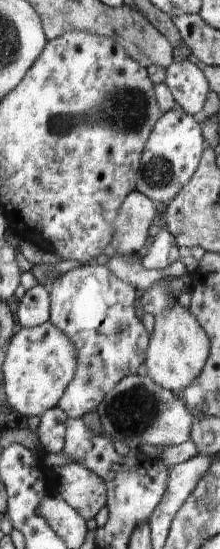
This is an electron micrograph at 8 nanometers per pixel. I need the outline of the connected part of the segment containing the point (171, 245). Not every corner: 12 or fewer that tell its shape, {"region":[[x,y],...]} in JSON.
{"region":[[161,228],[141,264],[164,269],[180,260],[184,250]]}

